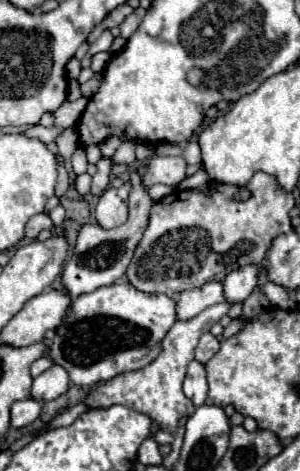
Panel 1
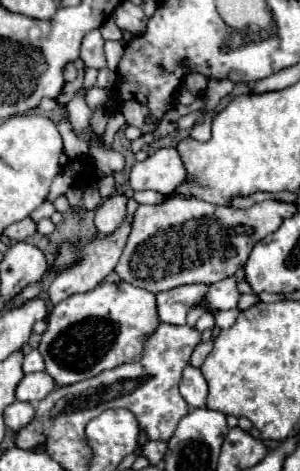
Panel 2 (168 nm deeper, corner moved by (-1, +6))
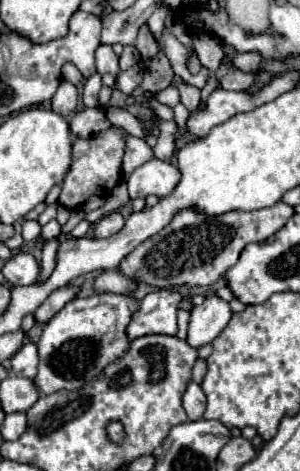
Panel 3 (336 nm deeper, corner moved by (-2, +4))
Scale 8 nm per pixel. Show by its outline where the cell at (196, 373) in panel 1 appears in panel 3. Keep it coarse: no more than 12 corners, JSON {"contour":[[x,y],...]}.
{"contour":[[190,382],[182,404],[190,420],[200,420],[206,394]]}

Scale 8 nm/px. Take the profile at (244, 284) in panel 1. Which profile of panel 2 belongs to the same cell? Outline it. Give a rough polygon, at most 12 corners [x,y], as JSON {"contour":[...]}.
{"contour":[[229,276],[209,286],[201,306],[237,308],[241,292]]}

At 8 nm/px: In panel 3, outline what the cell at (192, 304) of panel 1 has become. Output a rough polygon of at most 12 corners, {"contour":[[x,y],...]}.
{"contour":[[150,292],[134,312],[126,336],[176,336],[182,294]]}

